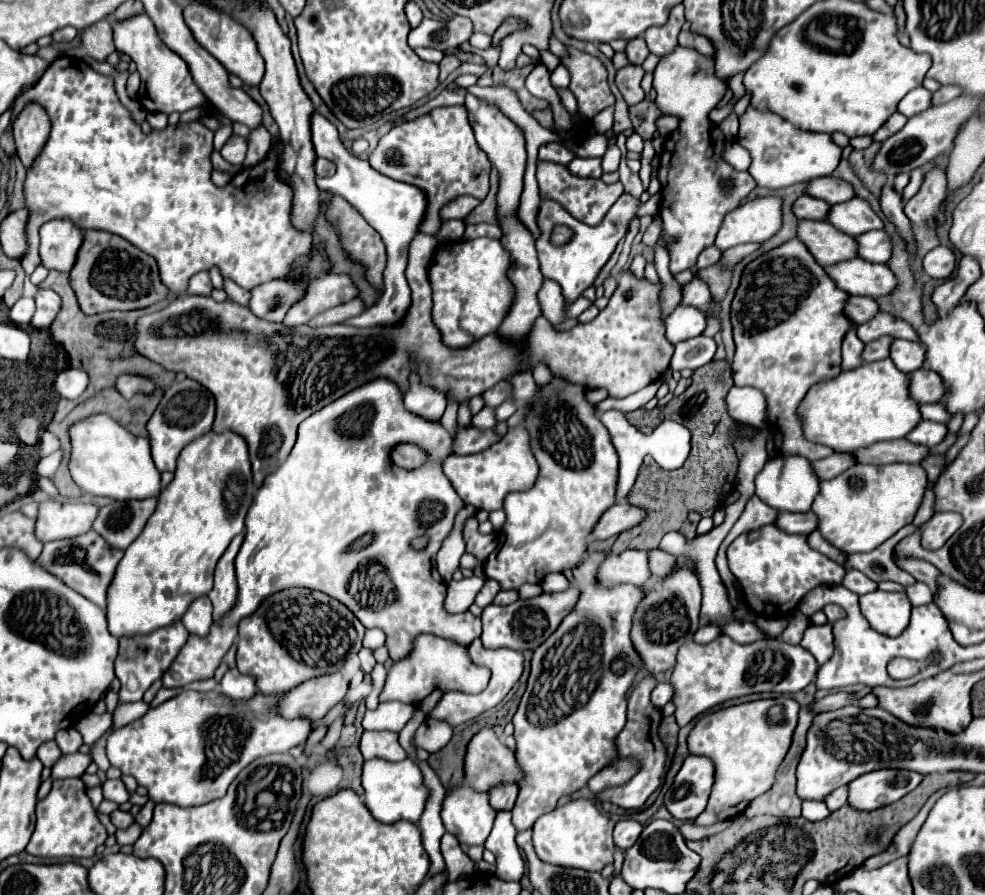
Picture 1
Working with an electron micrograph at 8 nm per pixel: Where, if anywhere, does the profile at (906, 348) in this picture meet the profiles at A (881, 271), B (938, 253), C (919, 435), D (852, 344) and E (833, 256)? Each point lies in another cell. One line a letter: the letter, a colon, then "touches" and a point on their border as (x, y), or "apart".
A: apart
B: apart
C: apart
D: apart
E: apart

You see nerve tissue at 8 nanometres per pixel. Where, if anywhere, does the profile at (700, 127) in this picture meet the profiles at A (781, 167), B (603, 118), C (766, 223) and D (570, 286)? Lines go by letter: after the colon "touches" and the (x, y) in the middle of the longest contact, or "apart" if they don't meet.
A: touches (753, 178)
B: apart
C: touches (724, 218)
D: touches (660, 203)

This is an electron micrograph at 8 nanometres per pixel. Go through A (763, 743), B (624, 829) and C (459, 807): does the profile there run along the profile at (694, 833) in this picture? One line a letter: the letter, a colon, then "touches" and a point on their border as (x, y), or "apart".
A: touches (709, 825)
B: apart
C: apart

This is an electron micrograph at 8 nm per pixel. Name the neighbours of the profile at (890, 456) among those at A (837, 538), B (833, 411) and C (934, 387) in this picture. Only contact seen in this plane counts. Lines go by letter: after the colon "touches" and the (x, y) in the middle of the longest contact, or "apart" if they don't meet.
A: touches (889, 463)
B: touches (877, 443)
C: apart

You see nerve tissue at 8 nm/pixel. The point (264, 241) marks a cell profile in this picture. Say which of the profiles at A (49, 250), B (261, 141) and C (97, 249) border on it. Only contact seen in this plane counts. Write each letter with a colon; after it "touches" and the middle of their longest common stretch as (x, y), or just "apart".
A: touches (49, 221)
B: touches (256, 164)
C: touches (138, 249)

